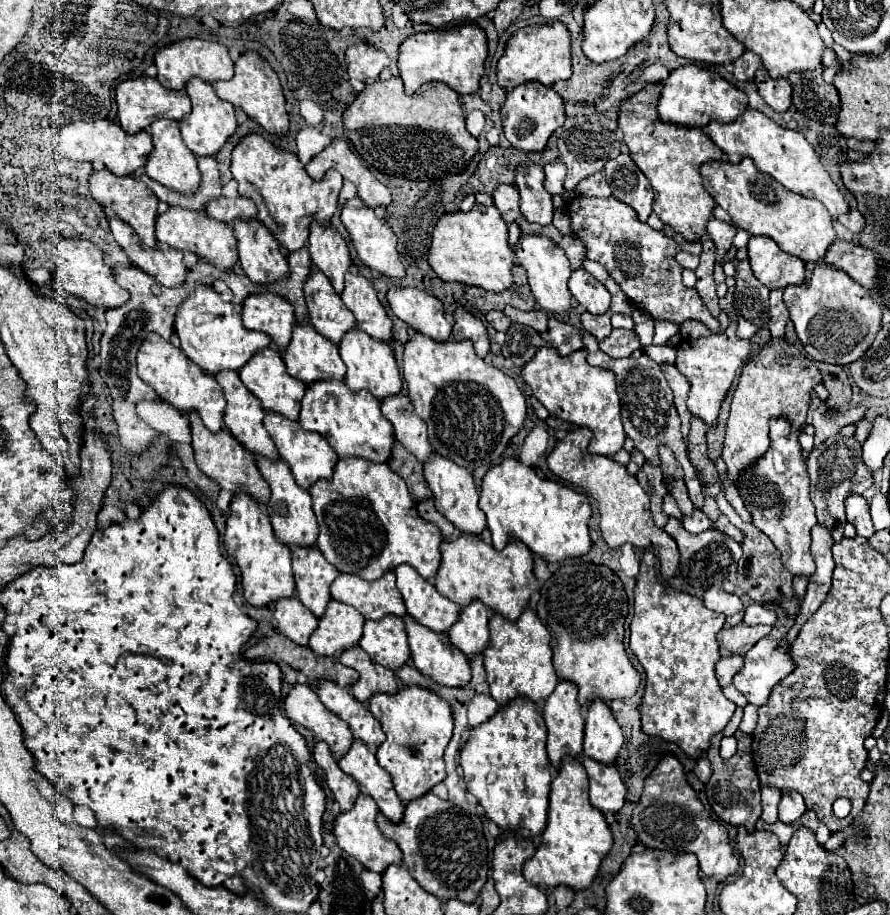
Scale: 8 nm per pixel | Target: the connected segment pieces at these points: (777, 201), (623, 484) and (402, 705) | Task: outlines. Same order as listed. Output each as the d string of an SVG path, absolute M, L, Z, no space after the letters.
M743 158L741 164L705 162L701 166L701 176L707 192L723 210L731 214L739 228L753 236L771 236L783 252L799 256L803 262L823 262L831 242L837 238L833 230L833 218L821 206L821 202L795 194L775 180L767 180L751 158Z
M575 428L569 432L557 446L555 450L547 456L549 470L557 474L559 478L581 486L585 492L589 492L601 512L601 534L603 540L609 544L609 548L621 548L623 544L633 544L637 548L653 548L657 550L657 556L661 560L661 574L665 580L673 578L677 568L679 568L679 550L675 546L675 540L657 528L653 524L651 512L649 512L649 496L645 490L639 486L635 476L629 476L625 466L615 462L609 456L595 456L587 450L591 442L591 430L587 428Z
M411 684L403 686L397 694L377 692L369 698L367 704L371 714L381 722L387 736L385 742L377 748L377 760L391 774L395 792L403 804L423 796L435 784L445 780L447 774L443 752L453 734L453 714L451 706L447 706L447 702L437 696L437 692Z

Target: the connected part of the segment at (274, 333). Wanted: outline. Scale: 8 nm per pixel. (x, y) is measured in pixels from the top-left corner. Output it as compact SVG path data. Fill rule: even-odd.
M257 292L243 302L243 324L249 330L265 332L283 350L291 340L291 328L295 322L293 304L275 292Z

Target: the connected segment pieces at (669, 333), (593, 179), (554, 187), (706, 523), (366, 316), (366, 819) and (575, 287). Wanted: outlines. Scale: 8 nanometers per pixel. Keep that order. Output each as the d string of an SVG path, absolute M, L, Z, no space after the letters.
M655 320L653 344L665 345L669 338L677 334L678 331L679 327L674 322Z
M597 172L597 174L581 180L575 190L581 196L595 196L595 198L609 198L611 196L611 188L605 180L605 172Z
M561 162L545 166L545 188L549 194L563 194L563 180L567 170Z
M697 510L693 516L685 516L683 528L689 532L705 532L705 530L713 528L713 522L701 510Z
M349 270L345 274L345 290L341 294L345 306L355 314L357 326L371 334L377 340L391 338L391 318L387 316L385 308L381 306L377 292L369 278L363 274Z
M359 794L359 798L355 800L355 806L351 810L347 810L347 814L337 814L335 818L335 828L333 834L337 838L337 844L355 860L359 860L365 868L375 870L379 874L383 874L383 870L391 864L401 864L401 850L399 846L395 846L395 842L391 842L389 838L383 838L383 832L377 828L375 824L375 816L377 816L377 806L375 800L369 794Z
M573 270L569 278L569 288L573 298L591 314L603 314L611 306L609 290L585 270Z

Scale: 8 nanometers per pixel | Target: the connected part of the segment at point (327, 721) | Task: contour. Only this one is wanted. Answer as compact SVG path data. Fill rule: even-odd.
M293 684L285 696L283 708L293 722L299 722L319 740L327 742L337 758L349 750L353 734L347 728L347 722L335 718L335 714L331 714L331 710L319 702L317 692L311 690L309 684Z

